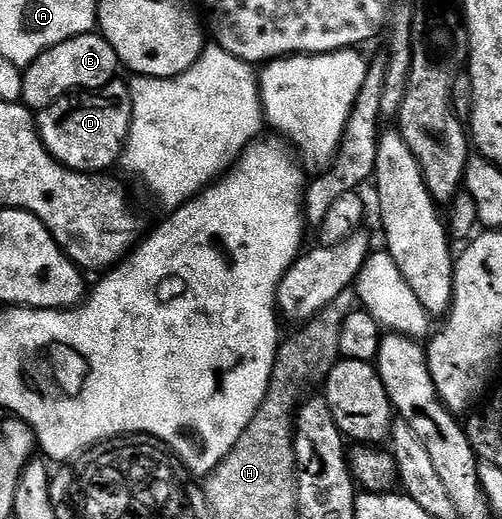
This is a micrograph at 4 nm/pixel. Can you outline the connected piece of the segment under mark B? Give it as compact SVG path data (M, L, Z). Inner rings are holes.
M97 31L81 34L43 51L23 69L21 101L30 110L40 111L60 97L110 85L118 76L117 69L119 70L117 52L106 37Z

